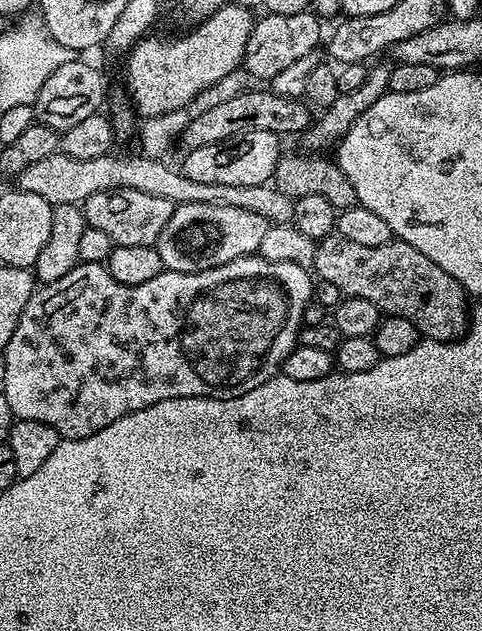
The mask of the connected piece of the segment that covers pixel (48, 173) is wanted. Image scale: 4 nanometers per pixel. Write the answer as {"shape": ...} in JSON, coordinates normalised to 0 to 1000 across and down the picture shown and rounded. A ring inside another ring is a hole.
{"shape":[[[114,242],[58,261],[33,281],[39,303],[75,306],[91,319],[114,328],[158,322],[176,323],[191,306],[232,304],[245,296],[290,300],[295,306],[315,306],[320,312],[340,312],[361,323],[373,322],[448,322],[483,325],[537,338],[554,352],[598,353],[610,347],[610,317],[583,306],[562,292],[539,295],[448,293],[446,288],[415,288],[380,277],[367,263],[351,265],[342,250],[311,252],[293,242],[245,246],[230,242],[216,249],[191,249],[191,255],[166,255],[166,249],[141,249]]]}

